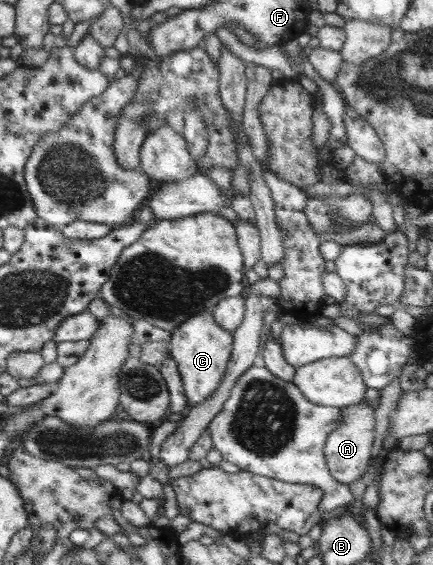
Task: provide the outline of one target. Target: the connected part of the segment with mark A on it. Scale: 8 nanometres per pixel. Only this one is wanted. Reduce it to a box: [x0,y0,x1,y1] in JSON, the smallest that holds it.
[324,400,374,486]

